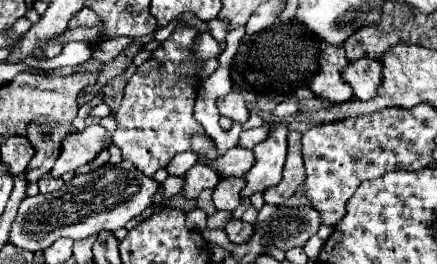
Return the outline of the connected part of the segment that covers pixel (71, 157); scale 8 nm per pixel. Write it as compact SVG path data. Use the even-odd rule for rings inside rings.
M96 124L96 126L88 126L82 132L72 132L62 140L62 152L60 158L56 160L54 168L50 170L52 176L60 178L64 172L70 170L78 170L80 166L92 162L106 146L106 130Z

